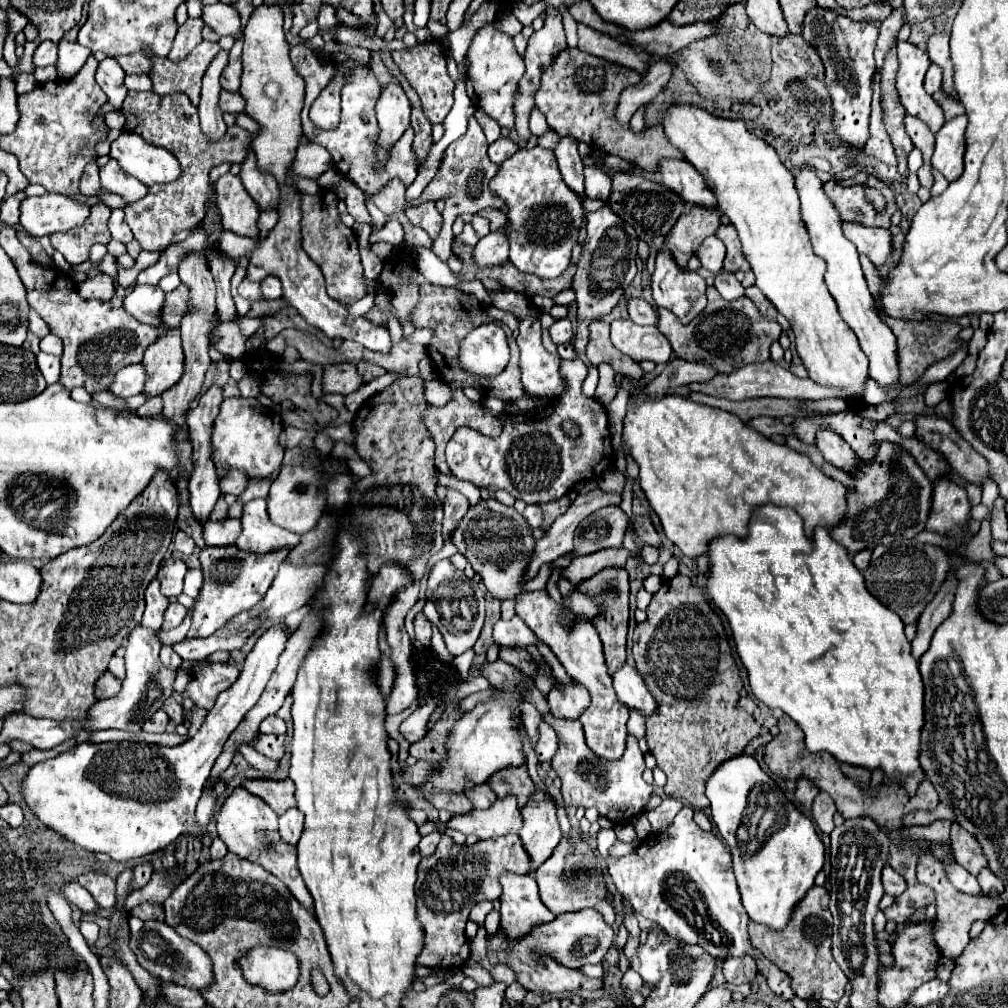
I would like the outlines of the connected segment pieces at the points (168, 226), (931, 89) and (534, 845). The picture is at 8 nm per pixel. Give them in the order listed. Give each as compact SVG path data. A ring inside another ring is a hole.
M130 92L122 104L122 112L128 118L126 122L126 130L130 132L138 132L146 142L154 144L154 146L162 146L166 150L170 150L172 154L176 154L180 166L182 166L182 176L172 182L172 184L156 184L150 188L148 196L132 202L124 208L126 214L126 224L130 226L130 230L134 232L134 238L142 244L144 250L160 250L164 246L170 244L172 236L180 230L198 226L204 218L204 204L210 198L210 178L208 172L212 170L212 166L218 166L222 162L244 162L244 154L250 150L250 132L238 128L236 124L228 128L226 136L220 142L206 142L200 130L200 122L198 122L198 114L196 114L196 106L192 106L190 98L186 94L170 94L170 96L158 96L154 92Z
M930 64L926 80L924 80L924 88L926 88L928 94L934 94L940 86L942 86L942 70L940 70L940 66Z
M536 790L528 804L522 808L522 818L524 826L520 828L520 840L532 858L532 872L528 874L534 876L536 868L552 856L562 832L558 828L556 806L540 790Z

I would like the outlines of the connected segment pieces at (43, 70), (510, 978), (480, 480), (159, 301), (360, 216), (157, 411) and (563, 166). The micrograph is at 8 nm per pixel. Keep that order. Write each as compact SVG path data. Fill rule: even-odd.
M56 66L37 67L34 71L34 77L38 83L46 83L48 81L56 81L58 79Z
M487 957L480 960L479 964L492 974L495 982L502 982L506 985L510 985L515 982L515 974L504 964L491 965Z
M576 358L562 362L562 376L568 382L564 396L540 412L508 416L498 438L482 436L476 430L460 428L446 446L446 460L452 476L468 480L476 486L496 486L526 504L544 504L568 494L574 484L600 478L614 466L614 450L610 446L606 408L582 392L586 364ZM574 420L580 426L580 438L572 440L564 434L562 422Z
M136 284L132 292L124 298L124 308L142 324L154 326L160 334L166 334L168 328L160 326L160 310L164 308L164 292L160 286L140 286Z
M346 180L338 186L338 192L340 192L340 190L344 190L344 192L348 194L348 196L346 196L348 214L350 214L352 218L356 218L356 222L360 222L360 224L368 224L368 226L374 228L372 218L370 218L370 214L368 214L368 210L366 210L366 204L364 204L364 192L358 190L356 186L352 186L352 184L346 182Z
M160 396L148 398L136 412L138 412L138 416L144 416L144 418L160 416L160 414L162 414L162 398L160 398Z
M562 138L560 144L554 150L560 166L560 174L570 190L576 190L582 198L584 194L584 174L582 174L582 158L578 154L578 142L572 142L572 138Z

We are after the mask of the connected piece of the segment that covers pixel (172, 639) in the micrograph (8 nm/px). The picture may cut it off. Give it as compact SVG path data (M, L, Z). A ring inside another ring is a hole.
M192 610L186 614L184 622L182 622L178 628L160 630L160 632L156 632L156 638L160 638L160 644L162 644L162 646L174 646L176 642L180 642L180 640L186 638L186 632L188 632L188 628L190 628L190 622L192 622Z

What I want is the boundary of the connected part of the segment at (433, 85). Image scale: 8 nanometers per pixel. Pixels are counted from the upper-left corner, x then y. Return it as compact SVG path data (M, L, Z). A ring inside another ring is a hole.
M430 40L430 42L416 44L416 46L406 48L406 50L394 50L392 58L398 64L398 68L402 70L402 74L408 78L410 86L418 92L426 118L432 124L444 122L446 114L450 112L450 108L454 104L454 96L452 96L454 94L454 82L446 70L446 46L438 40Z

